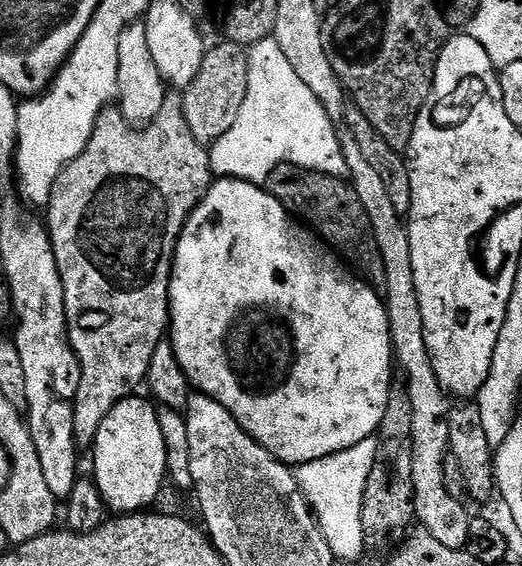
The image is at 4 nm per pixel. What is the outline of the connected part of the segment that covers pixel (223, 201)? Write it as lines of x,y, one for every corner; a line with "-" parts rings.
235,177
212,180
207,193
195,205
175,248
175,261
171,265
171,286
167,292
169,302
169,343
187,376
192,390
221,403
233,419
261,447
265,447
276,459
288,467
298,467
325,459
334,453
345,451
361,439
375,437
381,419
385,419
385,407
393,388
393,350
387,318
387,306
380,294
366,281
360,279
306,224
300,223
288,213
262,184
254,181
238,181

